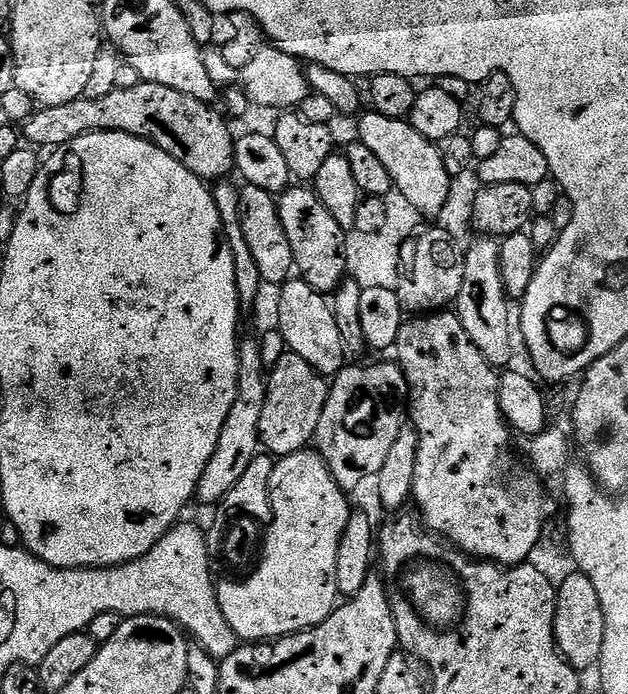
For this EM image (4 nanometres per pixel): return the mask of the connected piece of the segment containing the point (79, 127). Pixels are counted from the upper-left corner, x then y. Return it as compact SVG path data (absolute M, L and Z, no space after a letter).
M141 82L129 88L117 86L110 94L106 94L97 100L81 98L65 104L50 104L40 106L22 124L22 136L29 145L52 144L59 146L68 144L74 138L78 138L87 132L111 130L114 132L126 132L131 136L140 136L144 140L150 140L162 150L166 150L182 166L186 166L193 174L199 176L205 182L219 182L229 175L236 167L236 140L228 129L229 121L223 115L212 109L213 105L206 100L199 100L182 90L176 90L165 84Z

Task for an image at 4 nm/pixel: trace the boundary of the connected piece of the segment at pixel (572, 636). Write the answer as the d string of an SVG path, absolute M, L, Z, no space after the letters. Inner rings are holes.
M572 570L564 581L559 581L556 589L554 634L556 647L560 649L560 655L567 660L571 668L595 669L599 665L602 642L606 638L606 614L602 610L602 598L594 582L579 570Z

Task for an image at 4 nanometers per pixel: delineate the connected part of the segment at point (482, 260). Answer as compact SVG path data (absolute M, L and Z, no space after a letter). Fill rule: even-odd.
M476 238L464 253L465 277L462 278L461 292L458 294L454 311L460 317L466 334L478 346L489 364L497 369L509 367L512 360L512 332L514 336L514 312L508 309L510 297L502 280L500 269L500 240L496 238Z

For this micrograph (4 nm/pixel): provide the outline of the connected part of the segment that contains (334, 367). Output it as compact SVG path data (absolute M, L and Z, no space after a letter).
M293 278L279 289L280 325L278 331L284 337L287 351L298 354L314 366L314 370L325 378L334 378L345 367L346 345L338 330L336 316L332 313L329 297L314 290L302 278Z

